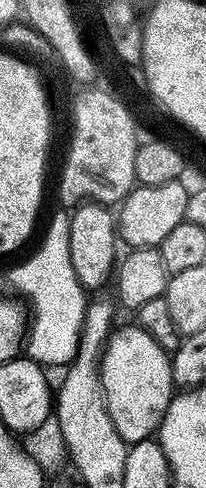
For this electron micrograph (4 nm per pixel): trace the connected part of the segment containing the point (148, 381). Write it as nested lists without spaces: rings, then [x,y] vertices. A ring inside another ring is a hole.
[[[117,328],[109,339],[108,346],[104,348],[100,378],[110,419],[114,419],[118,435],[122,435],[122,439],[130,447],[153,440],[172,406],[174,396],[172,357],[169,350],[163,349],[144,329]]]

